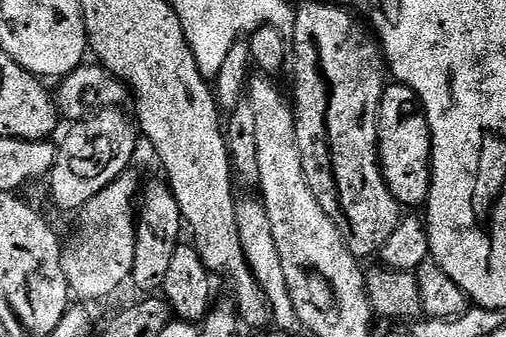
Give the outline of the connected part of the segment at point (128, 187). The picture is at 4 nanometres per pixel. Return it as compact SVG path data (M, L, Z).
M127 171L90 199L77 215L77 231L63 243L63 272L66 273L69 291L75 297L77 295L84 300L106 298L131 277L138 223L134 200L136 198L137 201L141 189L134 172Z

